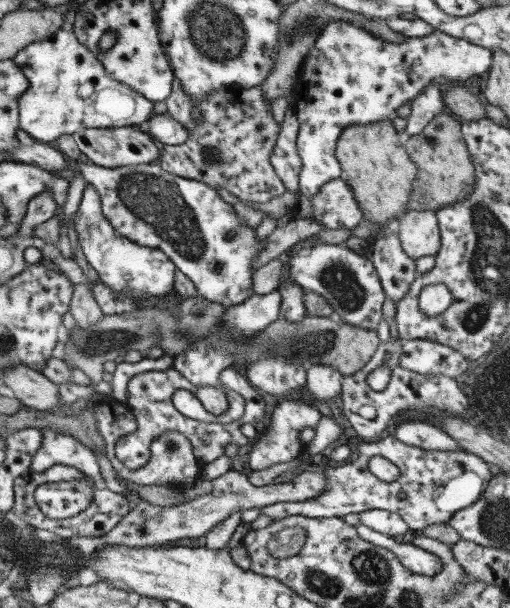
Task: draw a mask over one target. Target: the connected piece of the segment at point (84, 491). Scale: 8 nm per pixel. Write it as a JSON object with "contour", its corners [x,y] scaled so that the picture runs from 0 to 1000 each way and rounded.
{"contour":[[[98,793],[67,806],[67,822],[94,852],[133,855],[173,836],[180,822],[176,796],[184,793]]]}

